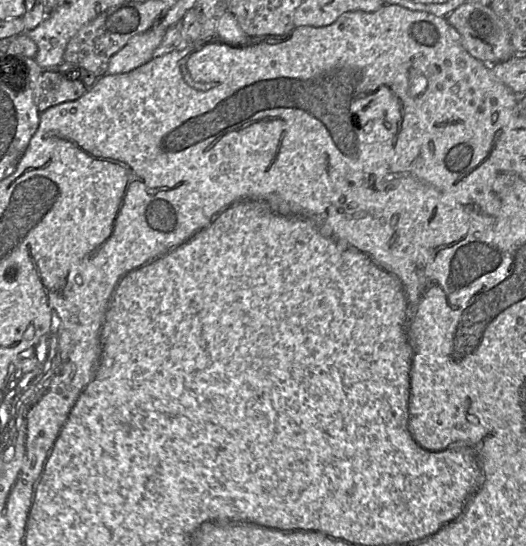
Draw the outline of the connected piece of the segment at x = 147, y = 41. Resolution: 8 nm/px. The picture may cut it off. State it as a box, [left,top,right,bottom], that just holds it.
[106,24,167,74]

